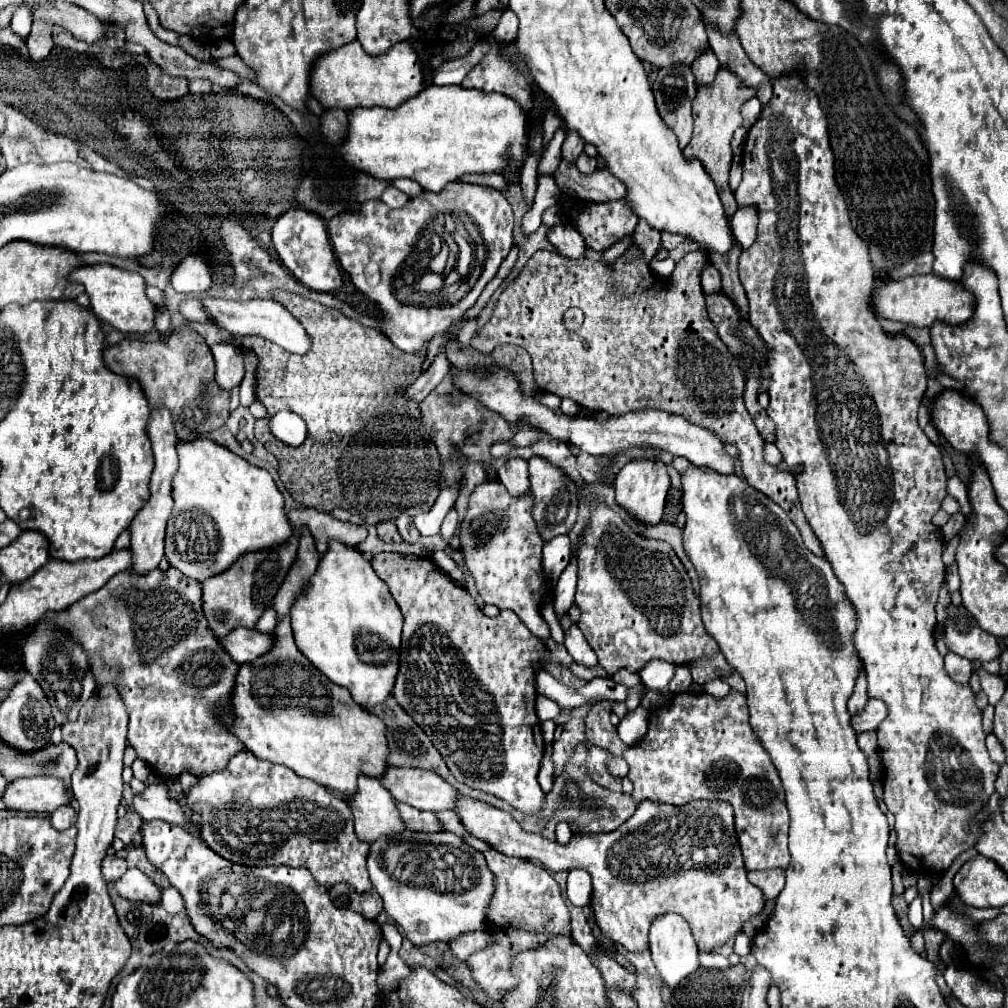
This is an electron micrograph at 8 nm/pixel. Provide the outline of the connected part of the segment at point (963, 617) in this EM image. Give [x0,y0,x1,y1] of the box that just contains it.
[944,605,998,661]

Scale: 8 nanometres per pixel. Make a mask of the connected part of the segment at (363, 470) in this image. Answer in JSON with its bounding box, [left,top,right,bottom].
[236,291,440,525]

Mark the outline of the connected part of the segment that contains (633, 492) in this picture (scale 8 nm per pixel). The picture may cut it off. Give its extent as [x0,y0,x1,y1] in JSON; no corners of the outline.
[614,461,670,527]

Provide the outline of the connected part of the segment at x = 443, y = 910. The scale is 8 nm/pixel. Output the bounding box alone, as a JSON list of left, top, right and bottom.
[368,829,492,947]

